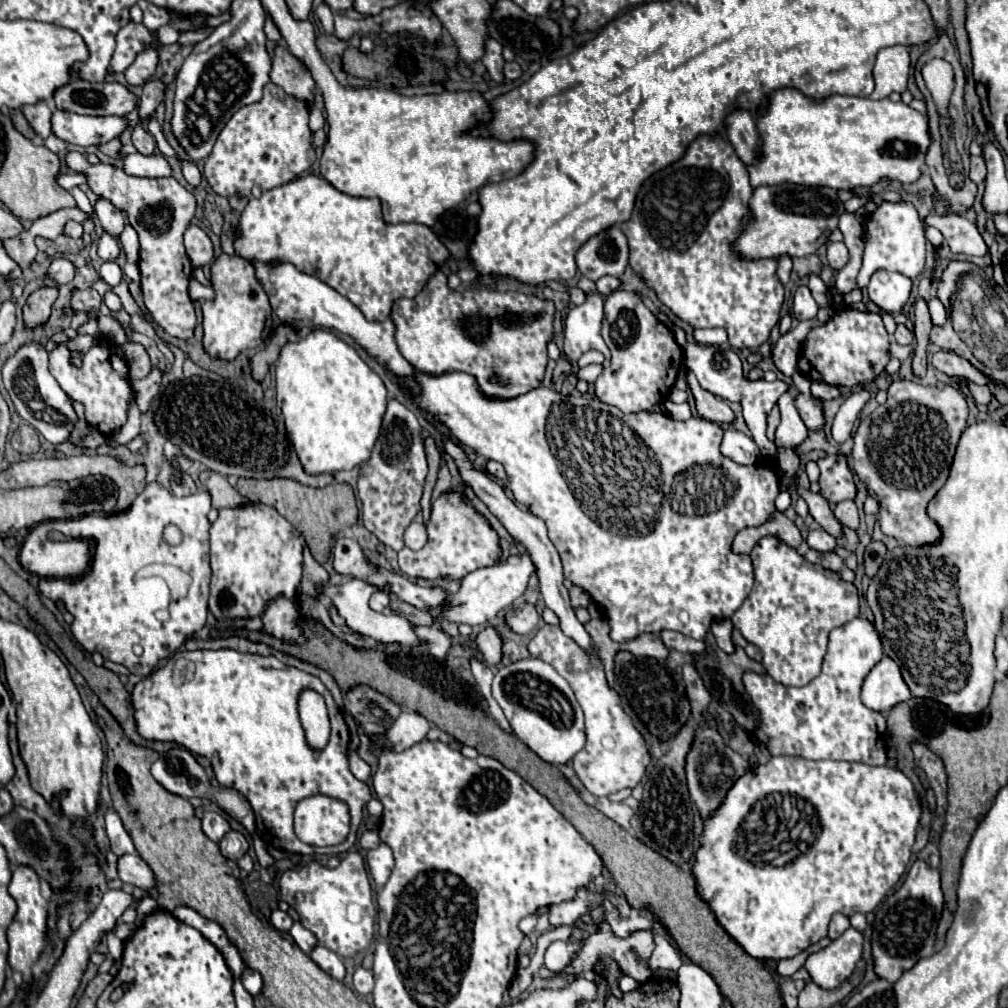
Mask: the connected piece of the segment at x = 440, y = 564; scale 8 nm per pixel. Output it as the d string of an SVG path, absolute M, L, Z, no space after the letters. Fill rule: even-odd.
M444 494L432 504L432 518L428 522L428 542L418 552L400 550L398 564L400 570L408 578L428 578L434 580L440 576L464 578L466 574L482 568L492 566L500 560L500 544L496 530L488 524L488 520L468 506L460 494Z

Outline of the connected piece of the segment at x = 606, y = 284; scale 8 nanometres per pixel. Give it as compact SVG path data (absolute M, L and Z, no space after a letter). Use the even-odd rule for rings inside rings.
M602 276L602 278L596 282L596 286L598 286L598 292L600 292L602 296L608 296L610 292L614 292L614 290L620 286L620 278L616 278L616 276Z

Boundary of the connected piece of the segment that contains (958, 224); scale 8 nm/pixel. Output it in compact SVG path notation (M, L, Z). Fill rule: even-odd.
M930 212L924 218L924 224L938 228L944 236L944 242L948 242L950 250L956 254L984 256L988 252L980 232L976 230L976 224L956 212L944 212L944 214Z

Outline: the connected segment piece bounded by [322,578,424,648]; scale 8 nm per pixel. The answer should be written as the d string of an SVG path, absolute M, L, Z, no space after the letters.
M350 580L348 584L342 584L342 586L328 586L328 588L322 588L322 594L328 596L340 616L346 620L346 624L354 630L354 632L360 632L360 634L366 634L382 644L396 644L400 648L416 648L416 646L422 646L424 640L420 640L414 632L414 624L410 624L404 616L398 616L398 614L382 614L382 612L374 612L370 606L368 606L368 598L370 594L376 592L378 586L370 584L370 582L364 582L364 580Z

